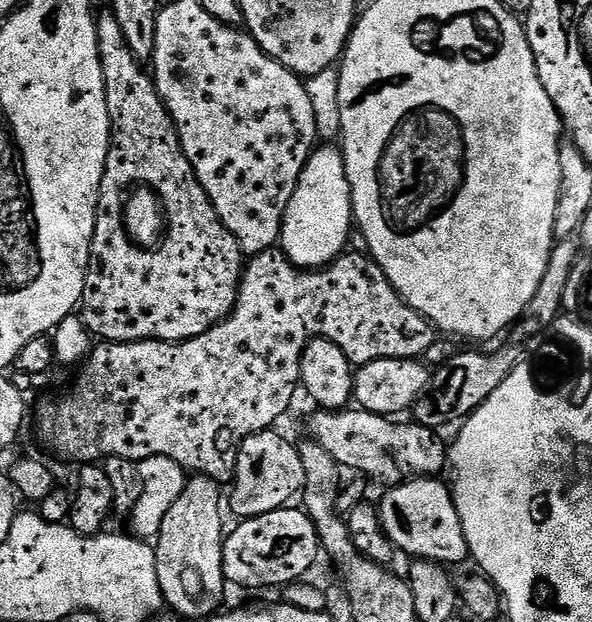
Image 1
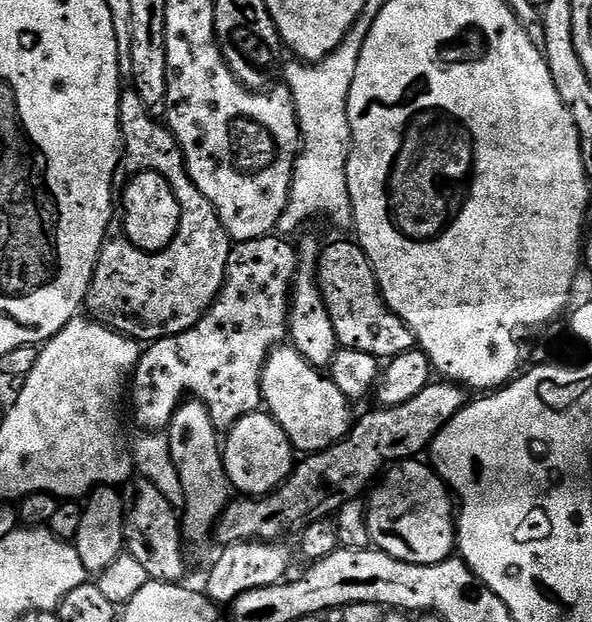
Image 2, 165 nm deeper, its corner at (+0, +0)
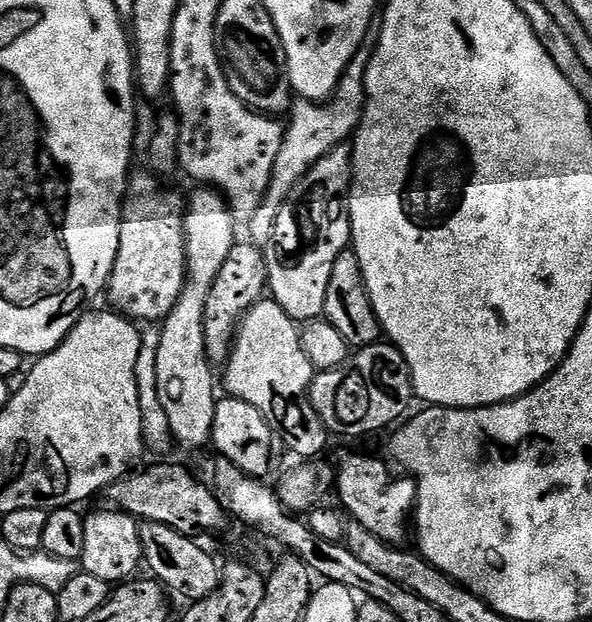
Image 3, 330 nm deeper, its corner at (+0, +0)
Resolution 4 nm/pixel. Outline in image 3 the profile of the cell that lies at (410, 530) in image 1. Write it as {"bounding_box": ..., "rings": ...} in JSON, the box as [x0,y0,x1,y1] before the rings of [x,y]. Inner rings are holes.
{"bounding_box":[334,452,418,546],"rings":[[[356,452],[342,457],[340,465],[335,465],[334,468],[334,488],[337,493],[340,491],[341,502],[339,501],[339,503],[343,509],[366,530],[384,540],[385,543],[395,546],[403,545],[404,535],[407,532],[409,535],[410,521],[413,519],[418,497],[417,481],[412,478],[404,479],[408,480],[391,480],[388,477],[388,468],[382,461],[375,460],[372,456],[359,456]]]}

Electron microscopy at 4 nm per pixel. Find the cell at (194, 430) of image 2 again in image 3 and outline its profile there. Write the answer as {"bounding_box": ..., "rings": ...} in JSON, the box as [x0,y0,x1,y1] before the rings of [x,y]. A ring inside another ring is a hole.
{"bounding_box":[158,190,237,448],"rings":[[[200,190],[196,192],[186,204],[184,217],[184,237],[188,251],[188,281],[184,284],[182,298],[170,310],[170,314],[162,322],[159,329],[160,341],[158,342],[158,398],[166,410],[166,419],[170,422],[172,439],[177,445],[185,444],[188,448],[200,448],[207,445],[212,439],[214,426],[214,410],[218,393],[216,384],[212,381],[214,365],[208,359],[206,338],[204,337],[204,303],[214,286],[214,278],[218,278],[218,270],[222,270],[222,262],[226,262],[226,254],[230,254],[233,244],[237,243],[237,221],[234,219],[228,201],[216,190]]]}

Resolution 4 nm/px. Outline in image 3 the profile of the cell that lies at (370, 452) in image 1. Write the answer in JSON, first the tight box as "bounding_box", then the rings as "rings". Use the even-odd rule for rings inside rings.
{"bounding_box":[224,298,330,458],"rings":[[[262,298],[244,315],[240,330],[236,333],[236,342],[232,353],[228,355],[224,372],[224,384],[228,387],[229,397],[250,402],[268,420],[273,433],[293,452],[296,458],[316,458],[330,441],[330,433],[318,418],[308,392],[312,388],[314,369],[310,358],[306,358],[306,350],[300,341],[301,329],[297,321],[292,320],[282,306],[278,306],[271,298]]]}

